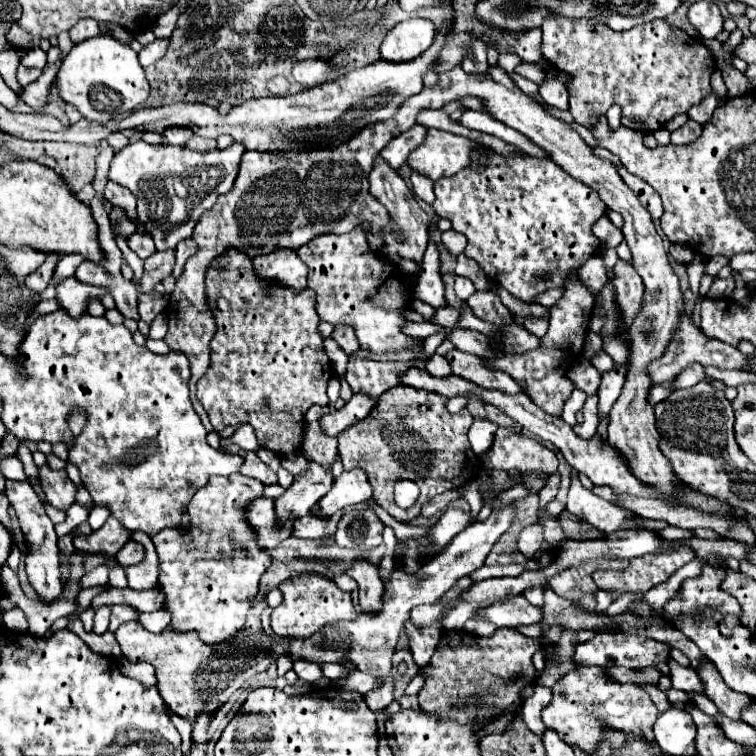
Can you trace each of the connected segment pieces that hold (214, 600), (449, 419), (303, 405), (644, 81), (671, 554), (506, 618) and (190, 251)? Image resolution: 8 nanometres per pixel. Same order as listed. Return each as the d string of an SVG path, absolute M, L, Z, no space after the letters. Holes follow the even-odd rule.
M234 473L228 477L212 475L208 483L202 489L198 489L188 503L188 515L192 519L190 531L182 535L180 529L162 529L158 535L154 535L154 547L160 557L158 583L166 595L166 609L172 613L174 629L196 631L204 643L216 645L226 639L232 639L244 627L246 613L252 607L252 601L258 593L258 583L236 583L236 559L242 561L244 575L248 575L250 579L252 577L258 579L272 565L272 559L266 555L266 551L256 547L252 531L248 523L242 519L245 516L245 507L252 499L263 495L263 490L264 485L260 481L244 477L240 473Z
M398 385L380 397L378 407L366 419L338 435L338 455L344 469L364 469L374 487L374 501L398 521L412 521L418 517L422 503L448 489L464 487L482 471L482 461L470 451L468 441L468 429L474 417L466 409L450 415L446 401L442 395ZM402 479L422 483L422 497L412 509L394 505L394 483Z
M228 249L224 255L212 261L212 267L206 275L208 303L216 317L218 331L212 337L212 359L206 375L198 381L198 401L206 409L214 431L224 427L238 429L242 423L254 427L258 445L274 453L294 453L304 443L304 415L312 405L330 405L326 395L328 379L332 377L330 359L322 347L322 335L318 331L318 313L314 291L304 289L300 293L286 287L268 285L264 295L262 283L256 279L252 269L252 259L236 249Z
M546 15L544 23L542 23L542 55L558 71L570 75L570 81L566 85L568 93L570 93L570 113L572 113L574 121L580 123L580 125L584 125L584 127L588 127L590 123L594 123L594 119L598 119L598 115L606 115L606 111L610 109L610 105L616 103L616 105L622 107L622 125L624 127L630 127L630 129L642 131L642 133L654 133L660 127L664 127L674 115L686 113L692 105L700 103L710 93L710 51L706 49L706 45L700 39L694 39L688 33L684 33L682 29L668 25L664 19L650 21L646 25L636 25L632 29L628 29L628 31L616 33L616 31L610 31L610 27L604 27L604 23L598 23L596 19L568 19L568 17L562 17L562 15Z
M674 547L674 551L658 551L658 555L640 555L638 559L632 559L630 565L622 571L596 571L594 583L598 585L598 589L608 591L612 595L612 599L616 601L622 593L634 593L634 603L630 607L630 611L638 611L638 615L650 615L650 605L642 603L642 597L646 591L650 591L652 587L656 587L658 583L664 583L674 571L678 571L684 563L690 563L694 559L694 551L690 551L690 547Z
M526 597L506 599L506 603L494 603L492 607L478 611L474 617L490 619L496 627L518 627L518 625L534 625L542 621L542 613L538 607L530 605Z
M186 239L181 241L176 247L176 263L172 273L174 277L180 277L183 267L187 259L194 255L198 250L198 245L193 239Z

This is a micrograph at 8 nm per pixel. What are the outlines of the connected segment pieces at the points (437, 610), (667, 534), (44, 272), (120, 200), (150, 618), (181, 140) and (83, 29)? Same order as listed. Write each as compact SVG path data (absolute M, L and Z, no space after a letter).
M434 603L434 605L420 605L420 607L412 609L410 619L412 619L414 625L426 627L426 625L430 625L432 621L440 621L442 611L444 611L444 607L438 605L438 603Z
M666 527L660 531L660 535L664 539L688 539L688 537L694 537L694 533L686 531L686 529L678 529L678 527Z
M48 253L46 261L42 263L42 267L38 267L38 269L34 271L34 275L28 275L28 277L26 277L26 285L28 285L30 289L42 293L42 291L48 287L50 279L52 279L52 273L54 273L54 269L56 269L56 261L58 261L58 259L60 259L58 255Z
M108 181L106 183L106 191L104 191L104 197L116 205L116 207L122 207L126 211L126 217L136 225L136 231L138 233L146 233L148 235L148 229L138 221L138 209L136 209L136 197L132 191L128 191L126 187L114 183L114 181Z
M158 609L154 613L140 613L140 623L150 631L150 633L160 633L162 627L170 623L170 613L164 609Z
M170 127L168 131L164 131L164 137L170 145L186 145L186 141L192 137L194 133L190 129L182 129L182 127Z
M80 19L72 29L70 29L70 37L74 43L80 43L80 41L86 41L90 37L96 37L96 35L102 35L100 29L98 29L98 21L94 19Z

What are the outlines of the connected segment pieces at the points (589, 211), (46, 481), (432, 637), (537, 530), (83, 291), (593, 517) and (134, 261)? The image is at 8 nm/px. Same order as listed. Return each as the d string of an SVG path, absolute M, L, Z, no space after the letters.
M490 151L490 165L480 167L474 163L462 169L450 179L440 179L434 185L436 201L432 209L452 223L452 229L466 235L468 245L464 255L474 259L486 277L502 285L508 293L522 301L532 301L538 293L562 287L564 277L570 269L582 267L590 255L600 251L600 241L592 233L592 225L604 215L606 205L598 199L598 193L586 187L582 181L570 177L562 167L550 159L536 157L502 157Z
M44 465L40 467L40 483L54 507L68 511L68 507L76 503L76 485L70 481L66 471L52 471L48 465Z
M406 621L406 635L410 639L410 651L418 667L426 667L430 657L436 651L436 645L442 635L442 623L434 623L434 627L428 627L428 631L418 631L416 627L410 627L410 621Z
M536 523L535 525L526 527L526 529L520 533L520 537L518 537L518 549L522 549L522 551L520 551L522 555L526 555L526 557L532 559L532 557L540 551L540 545L542 545L542 541L544 541L542 532L542 526Z
M68 277L56 285L58 305L74 319L78 319L78 315L82 315L86 311L86 305L90 299L100 299L106 293L110 293L110 291L106 291L104 287L94 287L94 285L82 283L76 277Z
M576 471L572 475L572 485L568 491L566 509L572 515L592 523L594 527L598 527L604 533L642 529L638 523L634 523L636 515L632 511L624 511L620 507L614 507L612 503L596 497L592 491L584 489Z
M116 237L116 243L123 253L123 258L126 261L126 263L133 269L134 277L133 281L138 281L140 277L143 275L144 269L143 264L144 260L140 259L136 253L134 253L127 244L127 239L124 239L123 237Z

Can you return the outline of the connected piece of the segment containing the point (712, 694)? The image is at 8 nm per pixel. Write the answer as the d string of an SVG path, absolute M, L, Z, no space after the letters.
M704 661L702 667L698 669L700 679L704 681L704 691L706 697L712 699L716 703L716 707L720 709L720 713L724 713L730 719L740 719L742 709L746 709L750 703L754 703L752 697L744 695L744 693L736 693L732 691L724 679L720 677L720 673L716 671L716 667L710 661Z

